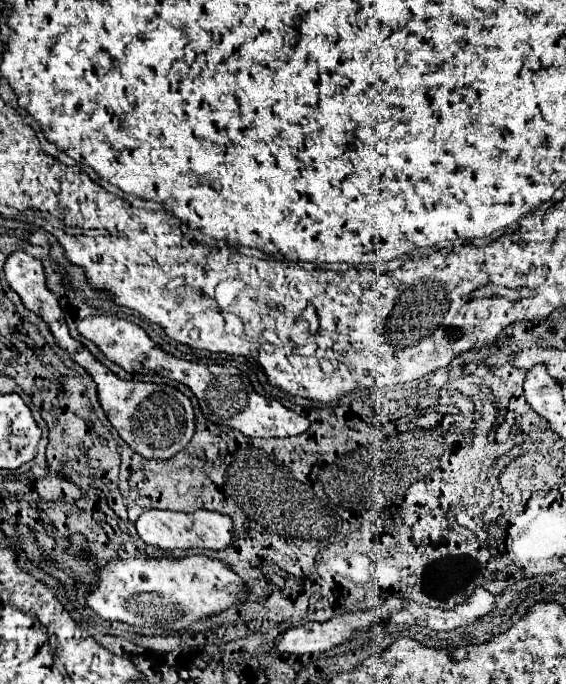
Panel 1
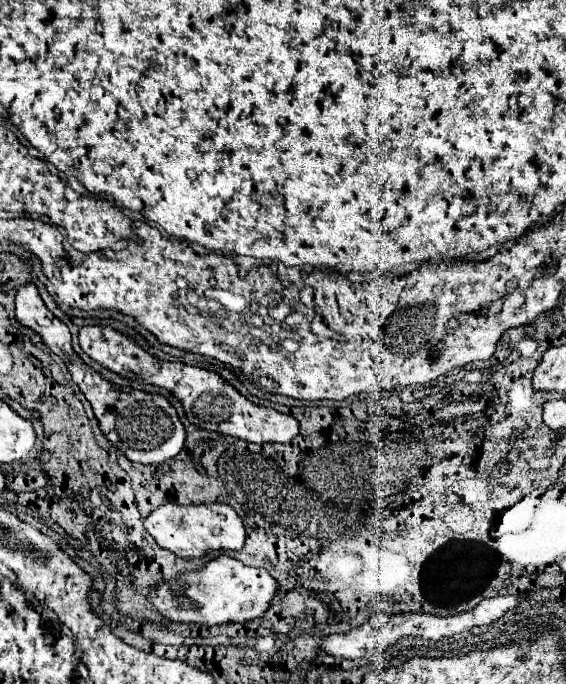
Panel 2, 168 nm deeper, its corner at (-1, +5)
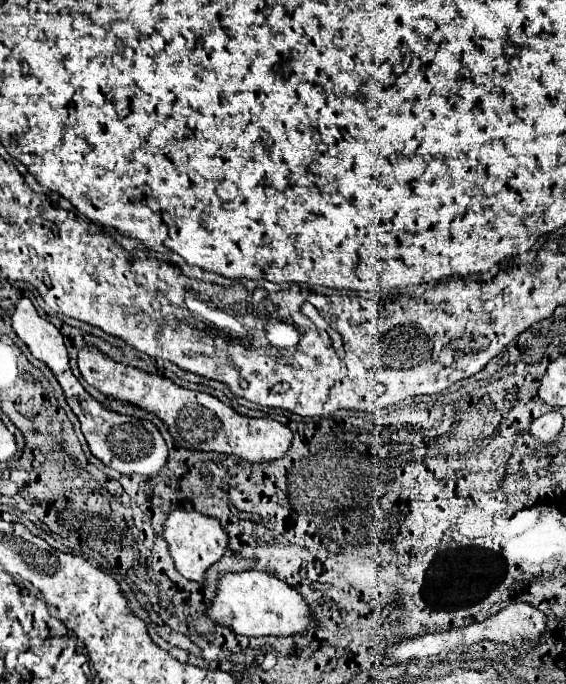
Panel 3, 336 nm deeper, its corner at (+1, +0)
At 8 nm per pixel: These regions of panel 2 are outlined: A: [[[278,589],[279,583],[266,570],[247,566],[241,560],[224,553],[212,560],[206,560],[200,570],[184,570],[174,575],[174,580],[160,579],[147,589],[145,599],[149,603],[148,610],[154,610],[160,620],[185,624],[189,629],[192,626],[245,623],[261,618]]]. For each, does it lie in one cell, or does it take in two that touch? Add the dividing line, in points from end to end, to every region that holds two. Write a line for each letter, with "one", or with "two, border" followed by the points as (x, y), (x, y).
A: one

